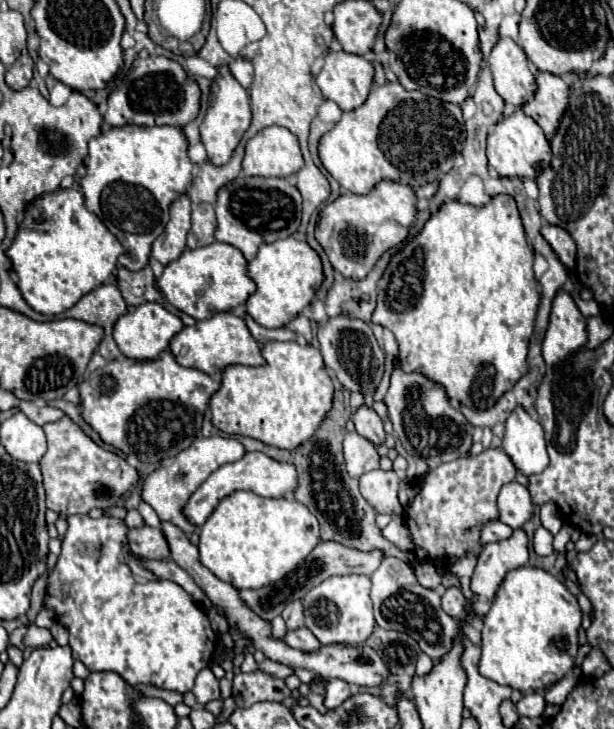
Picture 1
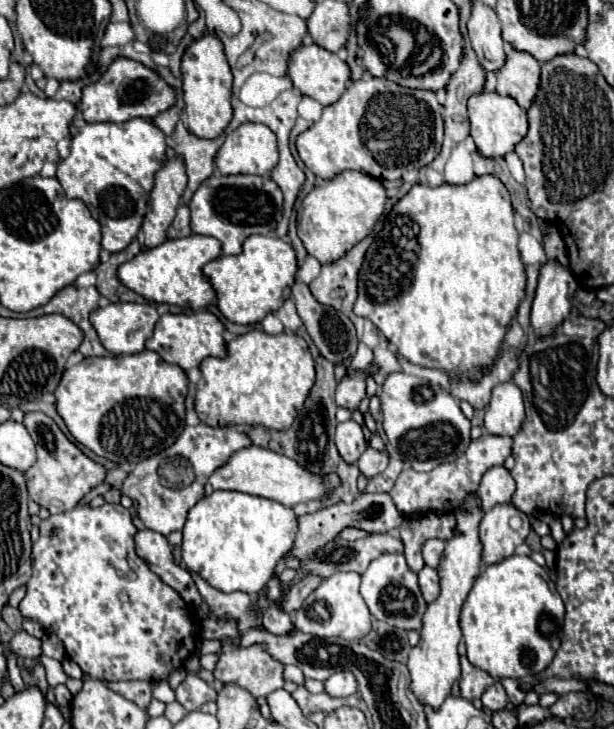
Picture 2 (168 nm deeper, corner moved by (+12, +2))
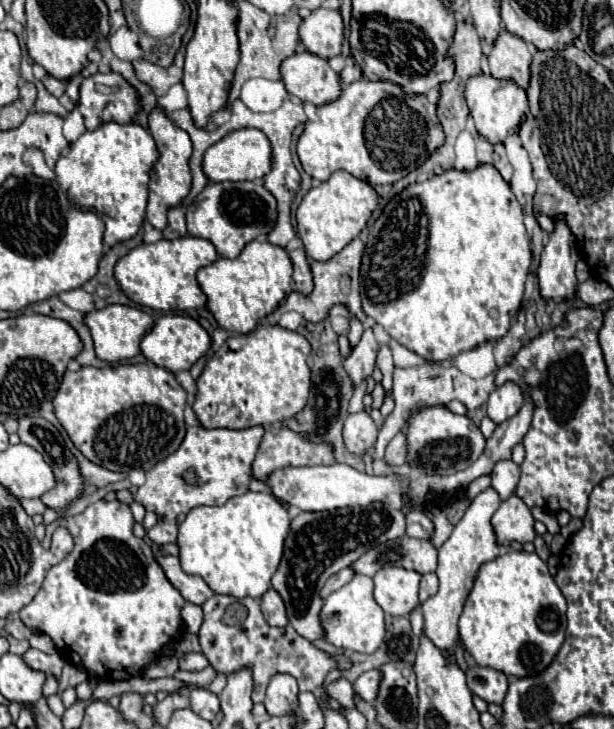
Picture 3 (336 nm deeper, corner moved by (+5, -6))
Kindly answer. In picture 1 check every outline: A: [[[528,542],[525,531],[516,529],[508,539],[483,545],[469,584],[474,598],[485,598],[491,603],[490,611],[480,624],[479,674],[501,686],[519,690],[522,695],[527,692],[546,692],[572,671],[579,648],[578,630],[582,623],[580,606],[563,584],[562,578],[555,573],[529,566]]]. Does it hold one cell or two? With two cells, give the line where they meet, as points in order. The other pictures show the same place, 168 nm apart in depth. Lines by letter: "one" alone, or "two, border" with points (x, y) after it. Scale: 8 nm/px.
A: two, border (528, 565), (512, 569), (503, 578), (495, 591), (491, 603)

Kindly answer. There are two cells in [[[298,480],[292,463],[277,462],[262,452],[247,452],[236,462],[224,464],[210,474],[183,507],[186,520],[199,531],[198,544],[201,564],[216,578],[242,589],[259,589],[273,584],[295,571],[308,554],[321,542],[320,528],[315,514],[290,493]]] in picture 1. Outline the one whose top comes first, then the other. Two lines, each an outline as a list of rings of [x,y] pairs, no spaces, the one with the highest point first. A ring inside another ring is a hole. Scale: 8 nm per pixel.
[[[258,451],[247,452],[240,460],[224,464],[212,472],[210,477],[190,495],[190,499],[183,507],[182,514],[192,526],[195,526],[196,530],[199,530],[216,510],[218,504],[236,491],[250,491],[258,496],[282,498],[292,493],[296,489],[297,483],[297,472],[292,463],[277,462]]]
[[[236,491],[218,504],[198,531],[201,564],[238,591],[263,588],[284,579],[321,542],[315,514],[290,494],[268,498],[250,491]]]

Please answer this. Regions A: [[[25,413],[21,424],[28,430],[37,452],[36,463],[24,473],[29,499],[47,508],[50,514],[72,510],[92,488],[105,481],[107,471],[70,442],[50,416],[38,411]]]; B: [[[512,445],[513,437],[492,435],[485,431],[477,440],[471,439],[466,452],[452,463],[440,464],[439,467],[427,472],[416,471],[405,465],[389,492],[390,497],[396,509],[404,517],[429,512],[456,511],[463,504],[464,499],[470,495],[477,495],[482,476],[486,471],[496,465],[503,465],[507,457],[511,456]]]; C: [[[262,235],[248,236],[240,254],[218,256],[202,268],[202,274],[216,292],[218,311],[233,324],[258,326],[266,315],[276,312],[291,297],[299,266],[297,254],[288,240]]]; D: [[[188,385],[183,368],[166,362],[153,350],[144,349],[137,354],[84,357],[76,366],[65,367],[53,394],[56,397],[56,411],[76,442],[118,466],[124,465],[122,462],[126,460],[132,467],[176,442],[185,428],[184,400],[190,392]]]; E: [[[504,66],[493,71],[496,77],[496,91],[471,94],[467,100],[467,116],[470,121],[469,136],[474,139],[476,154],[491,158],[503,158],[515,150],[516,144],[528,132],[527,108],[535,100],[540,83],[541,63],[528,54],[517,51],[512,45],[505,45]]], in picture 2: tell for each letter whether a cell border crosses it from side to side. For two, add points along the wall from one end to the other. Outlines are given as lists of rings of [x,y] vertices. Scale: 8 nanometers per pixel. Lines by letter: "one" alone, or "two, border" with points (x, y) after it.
A: one
B: one
C: one
D: one
E: two, border (496, 91), (501, 94), (510, 95), (526, 109)

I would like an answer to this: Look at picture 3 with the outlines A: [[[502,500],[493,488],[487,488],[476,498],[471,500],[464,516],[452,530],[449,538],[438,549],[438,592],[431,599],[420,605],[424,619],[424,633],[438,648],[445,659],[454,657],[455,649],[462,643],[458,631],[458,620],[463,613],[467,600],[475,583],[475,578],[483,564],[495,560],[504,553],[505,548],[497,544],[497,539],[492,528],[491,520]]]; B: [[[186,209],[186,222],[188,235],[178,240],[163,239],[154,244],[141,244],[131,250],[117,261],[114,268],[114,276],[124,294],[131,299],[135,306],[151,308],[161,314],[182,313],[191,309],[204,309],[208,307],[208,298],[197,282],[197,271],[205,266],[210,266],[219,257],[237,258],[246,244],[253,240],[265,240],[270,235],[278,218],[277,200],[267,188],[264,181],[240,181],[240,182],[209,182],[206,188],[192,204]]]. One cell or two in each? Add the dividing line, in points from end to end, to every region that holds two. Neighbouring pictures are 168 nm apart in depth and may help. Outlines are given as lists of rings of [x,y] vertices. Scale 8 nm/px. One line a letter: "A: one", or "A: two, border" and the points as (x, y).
A: one
B: two, border (188, 235), (206, 239), (219, 256)

